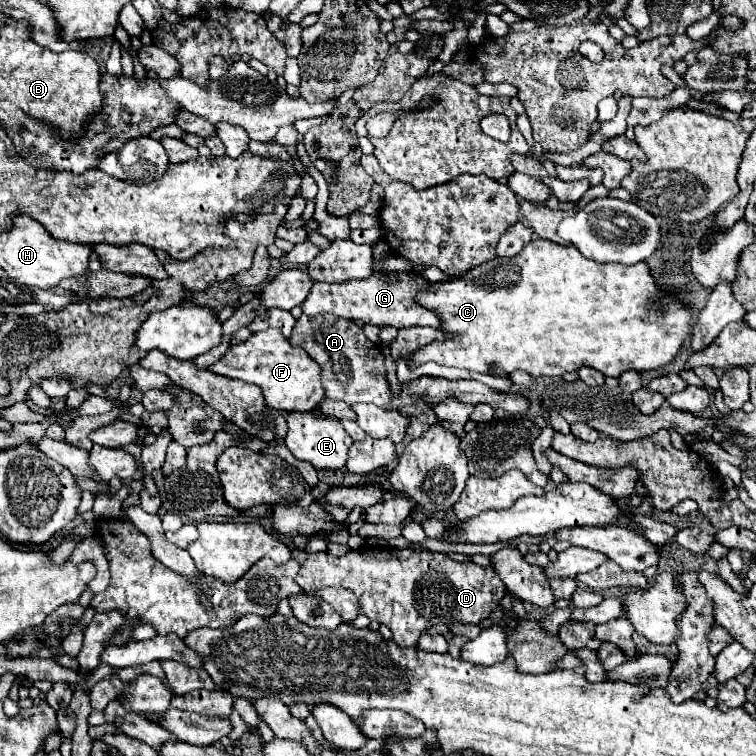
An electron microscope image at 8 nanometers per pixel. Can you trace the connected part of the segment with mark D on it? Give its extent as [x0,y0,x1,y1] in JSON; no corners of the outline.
[296,546,506,648]

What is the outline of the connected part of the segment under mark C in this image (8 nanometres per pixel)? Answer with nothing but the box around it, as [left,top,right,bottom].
[408,238,690,378]

